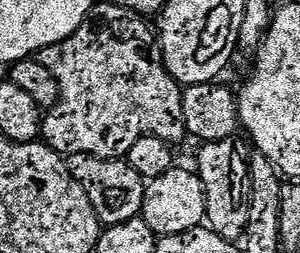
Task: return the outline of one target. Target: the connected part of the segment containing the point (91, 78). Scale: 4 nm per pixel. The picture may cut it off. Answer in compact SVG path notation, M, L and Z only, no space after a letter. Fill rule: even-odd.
M121 16L125 18L113 18L109 22L109 26L95 24L92 30L83 30L78 28L81 34L75 31L77 35L77 58L73 58L73 50L69 50L69 58L65 58L65 62L61 62L61 66L57 66L57 62L53 62L51 72L55 75L65 74L65 78L69 78L69 74L77 74L77 78L81 78L81 82L77 82L77 87L61 92L61 99L57 101L56 106L52 107L53 114L53 139L51 145L58 154L68 156L71 154L93 154L96 158L115 158L118 160L124 159L129 153L129 149L135 144L135 140L146 138L148 134L161 138L170 144L177 144L181 137L186 137L185 121L183 120L183 104L181 96L183 87L180 82L176 82L169 74L168 68L165 67L161 56L161 48L159 45L158 35L148 26L148 21L142 20L137 16Z

